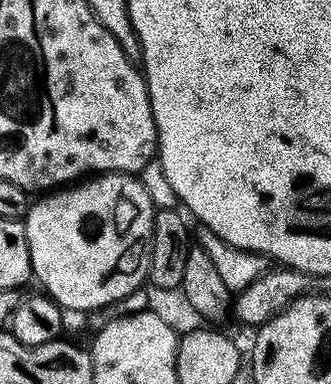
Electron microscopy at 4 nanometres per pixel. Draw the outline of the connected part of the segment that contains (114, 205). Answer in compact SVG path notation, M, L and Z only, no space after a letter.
M99 173L94 177L84 178L74 185L64 186L62 189L52 190L30 204L27 208L27 236L29 237L29 253L31 254L31 274L37 280L44 292L50 295L60 307L71 311L87 311L94 313L100 308L109 306L113 302L121 301L129 293L141 287L146 280L151 256L151 238L153 237L153 221L157 208L151 203L150 193L143 187L140 180L131 173Z

